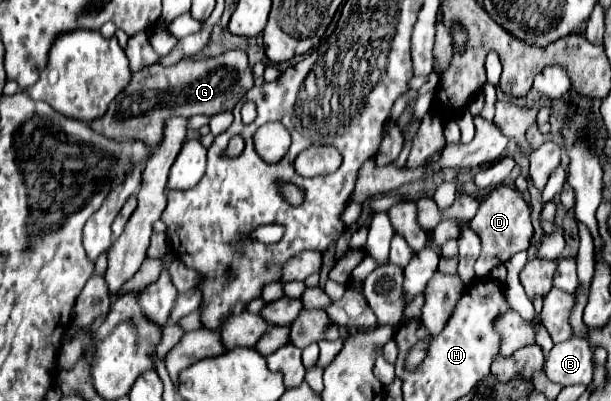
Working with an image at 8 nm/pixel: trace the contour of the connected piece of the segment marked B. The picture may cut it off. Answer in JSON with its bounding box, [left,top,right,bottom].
[545,337,593,385]

